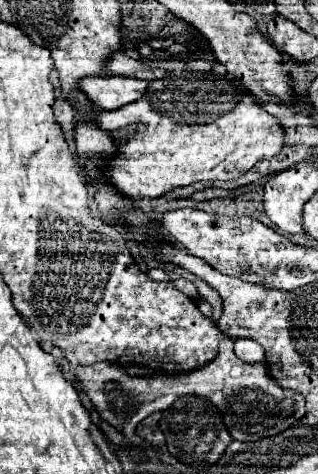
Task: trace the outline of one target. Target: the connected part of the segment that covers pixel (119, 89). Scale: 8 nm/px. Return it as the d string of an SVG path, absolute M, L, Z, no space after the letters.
M87 76L79 82L79 86L95 102L99 110L117 110L145 96L149 82L121 76L107 76L107 78Z

